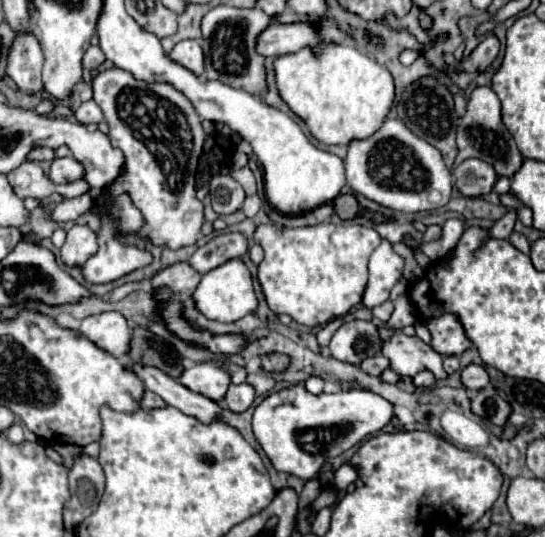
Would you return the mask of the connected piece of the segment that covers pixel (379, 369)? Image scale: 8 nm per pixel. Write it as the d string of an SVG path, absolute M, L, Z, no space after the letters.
M373 356L373 358L367 358L365 362L361 362L361 368L371 376L381 376L389 368L389 362L385 362L385 358L381 358L381 356Z

